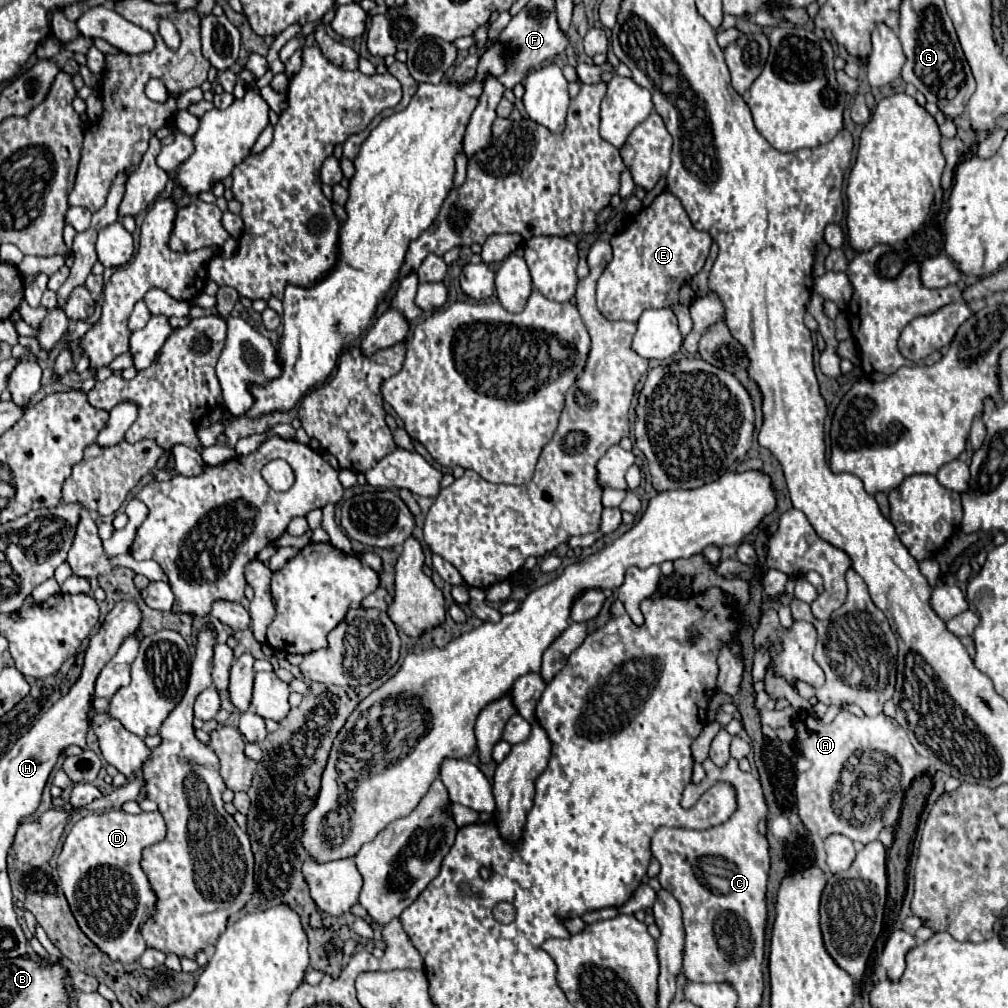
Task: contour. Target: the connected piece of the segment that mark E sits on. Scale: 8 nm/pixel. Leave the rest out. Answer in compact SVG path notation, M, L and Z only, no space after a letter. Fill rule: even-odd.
M664 191L654 203L632 217L628 227L612 237L614 259L596 283L596 305L610 321L638 321L642 311L676 307L678 291L696 275L708 257L712 237L696 231L680 199Z

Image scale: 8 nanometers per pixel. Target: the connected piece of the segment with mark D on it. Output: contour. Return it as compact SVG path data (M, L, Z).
M108 809L100 815L92 813L82 817L78 823L74 823L74 827L64 839L62 851L58 855L58 873L60 873L64 895L70 903L72 915L78 921L82 933L112 961L134 963L146 951L146 943L144 937L140 935L140 929L156 911L154 907L156 893L152 891L140 861L142 861L142 851L148 845L162 841L164 835L166 835L166 825L158 811L130 815L122 809Z

